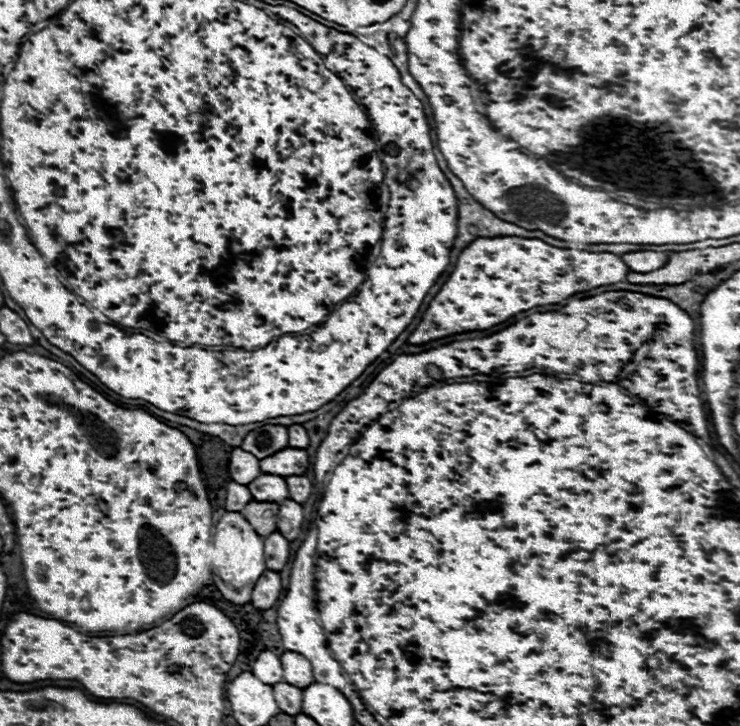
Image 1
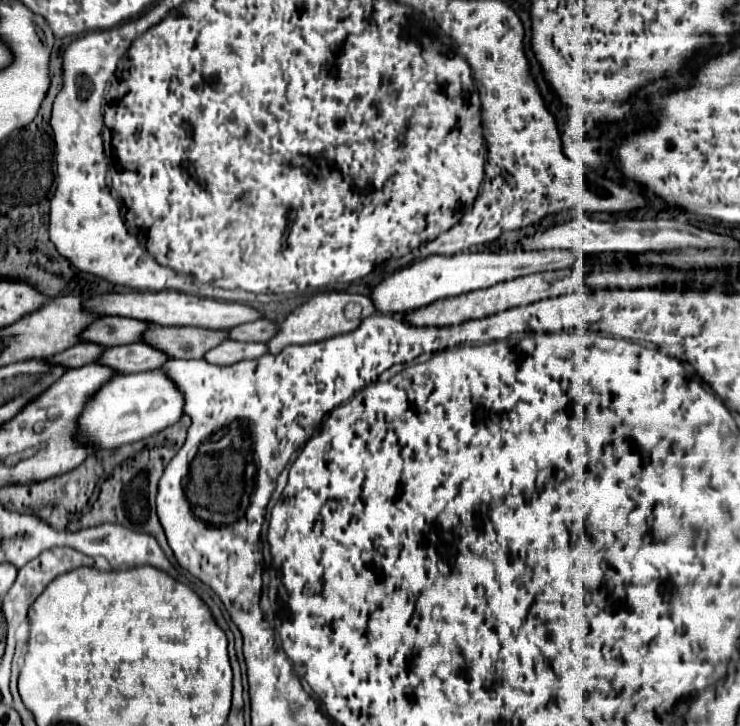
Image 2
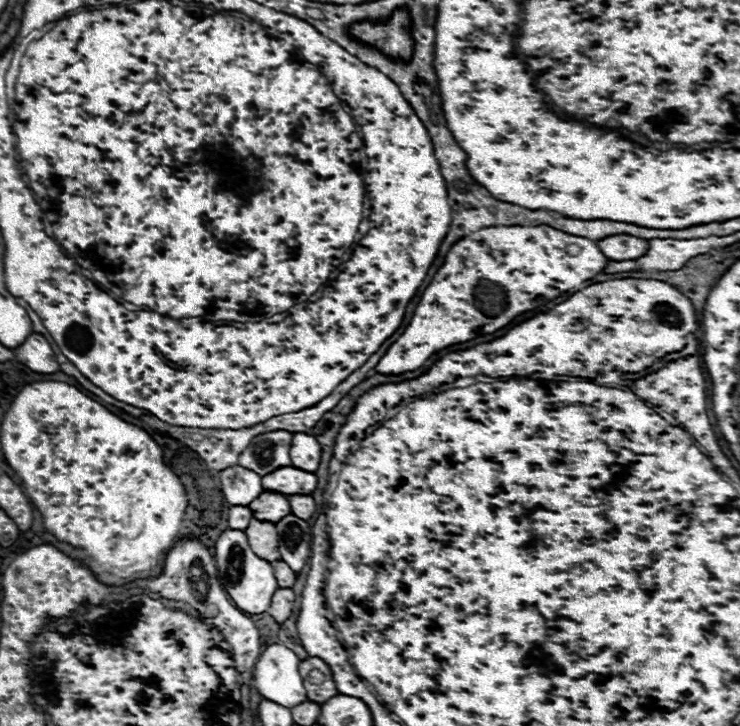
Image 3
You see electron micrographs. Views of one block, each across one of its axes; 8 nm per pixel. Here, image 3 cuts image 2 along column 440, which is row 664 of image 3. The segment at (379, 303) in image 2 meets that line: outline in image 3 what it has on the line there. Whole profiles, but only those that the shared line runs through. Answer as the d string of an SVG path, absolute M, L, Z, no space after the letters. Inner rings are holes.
M270 644L258 658L254 666L254 686L256 690L272 702L292 708L306 702L304 680L298 672L300 658L282 644Z

